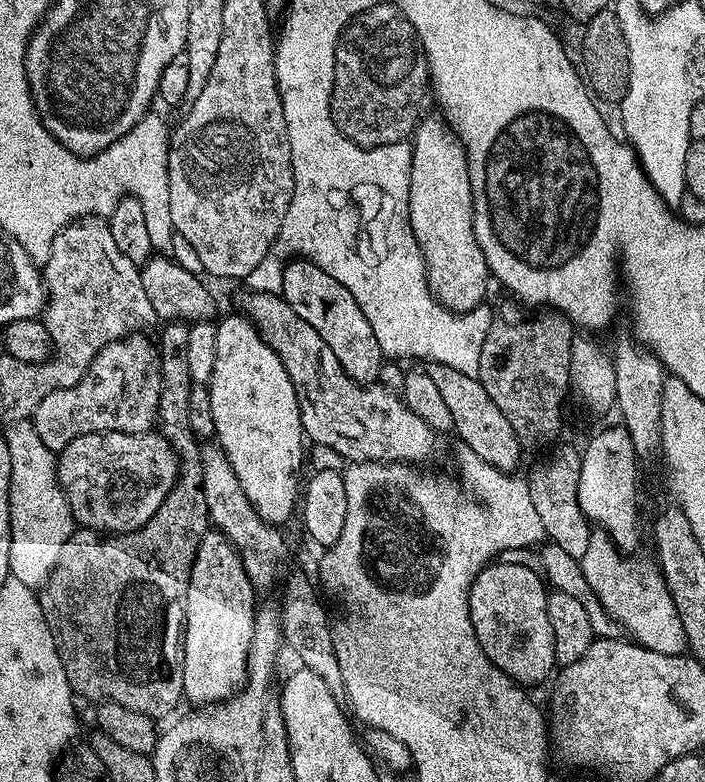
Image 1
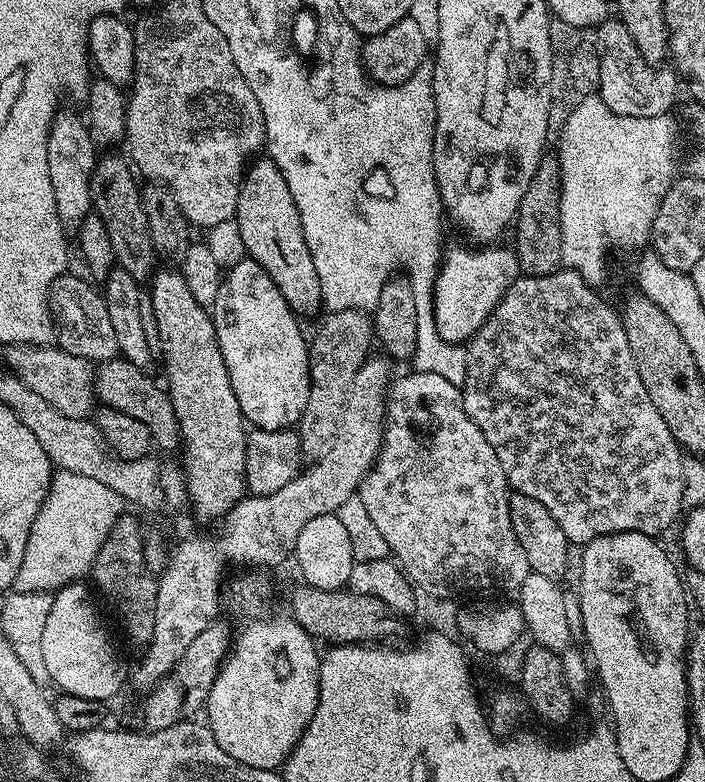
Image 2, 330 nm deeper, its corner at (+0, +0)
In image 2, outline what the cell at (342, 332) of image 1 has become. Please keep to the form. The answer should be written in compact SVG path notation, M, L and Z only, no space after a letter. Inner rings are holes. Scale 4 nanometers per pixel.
M270 158L260 159L253 159L244 173L234 217L244 250L270 274L270 282L278 286L278 294L282 294L297 317L312 316L321 311L324 299L318 270L314 270L314 258L310 258L310 246L306 246L306 234L302 234L302 218L298 206L294 206L290 186L282 178L282 170Z

